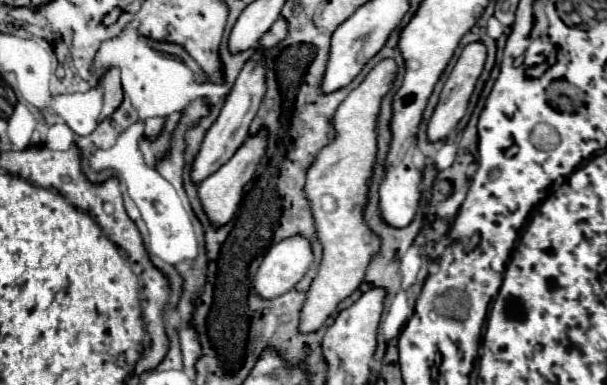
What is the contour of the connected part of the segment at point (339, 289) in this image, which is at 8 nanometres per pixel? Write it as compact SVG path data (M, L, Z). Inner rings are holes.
M392 59L380 61L340 103L332 119L336 135L318 151L306 173L304 193L312 209L318 241L322 245L322 263L300 311L300 333L312 333L322 327L336 311L338 303L358 289L366 273L366 265L370 263L370 257L374 257L374 249L378 249L378 237L374 237L362 221L362 205L366 205L370 173L376 161L376 117L382 97L392 87L394 75L396 63ZM328 197L336 203L334 211L328 211Z

